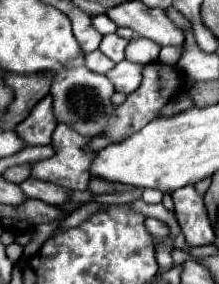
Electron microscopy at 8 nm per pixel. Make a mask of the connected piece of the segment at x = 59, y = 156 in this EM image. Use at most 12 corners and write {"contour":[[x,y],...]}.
{"contour":[[68,125],[52,137],[56,155],[32,163],[30,177],[84,191],[94,153]]}

